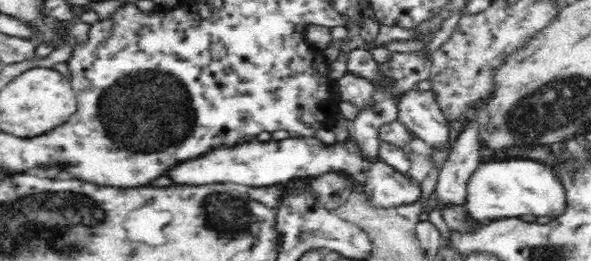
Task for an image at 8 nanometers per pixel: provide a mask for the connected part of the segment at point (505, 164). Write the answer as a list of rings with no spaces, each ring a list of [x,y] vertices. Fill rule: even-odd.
[[[488,161],[478,164],[478,169],[466,181],[466,195],[462,197],[463,217],[456,228],[460,234],[473,233],[478,225],[504,218],[533,214],[551,215],[552,219],[562,211],[562,186],[549,165],[541,162],[524,161]]]

